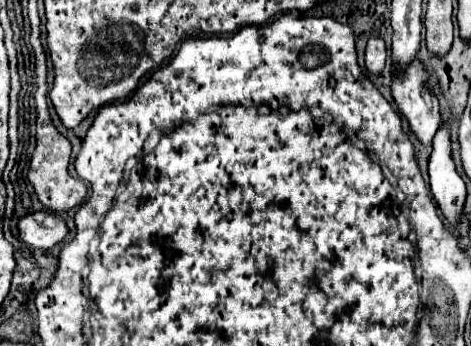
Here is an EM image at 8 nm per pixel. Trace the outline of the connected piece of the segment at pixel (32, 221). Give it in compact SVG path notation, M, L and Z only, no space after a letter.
M36 210L18 220L20 240L32 248L48 250L68 236L68 226L64 218L50 210Z

